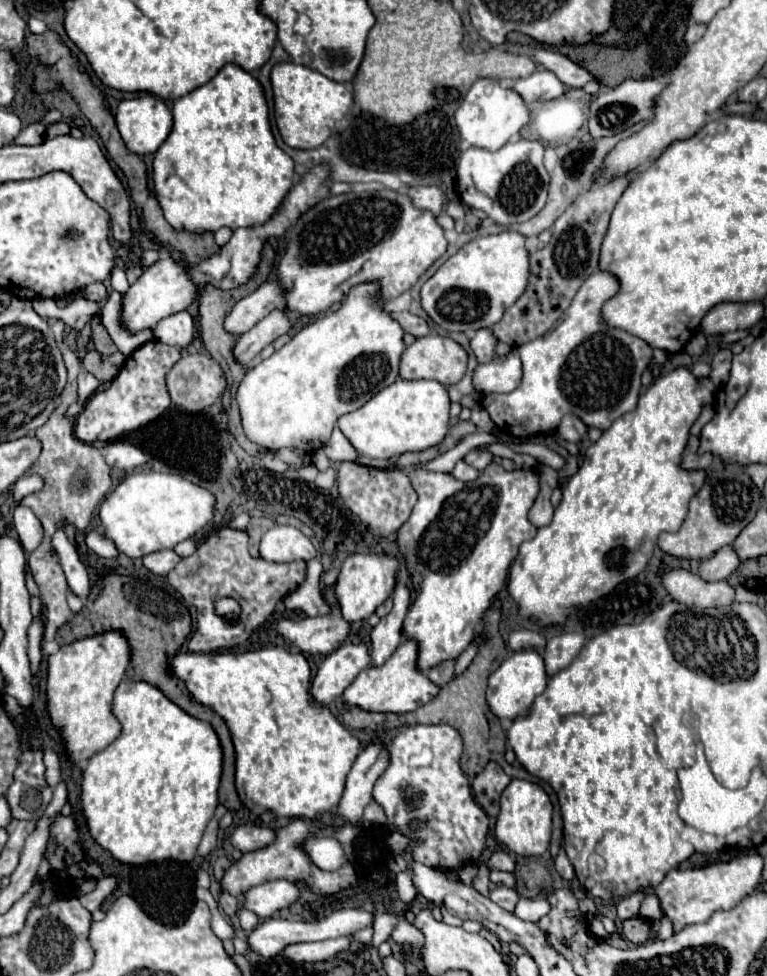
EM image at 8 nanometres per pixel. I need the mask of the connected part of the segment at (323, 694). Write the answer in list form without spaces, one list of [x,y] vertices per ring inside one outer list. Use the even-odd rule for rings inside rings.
[[[343,644],[339,650],[331,652],[319,666],[311,684],[311,696],[319,704],[333,702],[369,664],[371,654],[365,644]]]

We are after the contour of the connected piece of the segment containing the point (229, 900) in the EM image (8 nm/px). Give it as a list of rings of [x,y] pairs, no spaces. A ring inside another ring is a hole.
[[[221,890],[221,894],[219,894],[219,908],[221,908],[227,916],[231,916],[231,914],[235,914],[235,912],[237,912],[237,906],[239,906],[237,898]]]

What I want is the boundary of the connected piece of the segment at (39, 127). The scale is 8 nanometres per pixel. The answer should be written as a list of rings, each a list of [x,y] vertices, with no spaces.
[[[31,124],[27,126],[25,130],[21,130],[21,134],[15,138],[15,144],[39,144],[43,142],[43,136],[45,136],[45,126],[43,124]]]

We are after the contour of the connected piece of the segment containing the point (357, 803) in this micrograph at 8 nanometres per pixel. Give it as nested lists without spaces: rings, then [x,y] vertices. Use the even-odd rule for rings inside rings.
[[[371,742],[359,752],[353,768],[347,776],[345,792],[339,802],[339,816],[351,824],[357,824],[365,806],[373,800],[373,784],[389,766],[389,746],[385,742]]]

